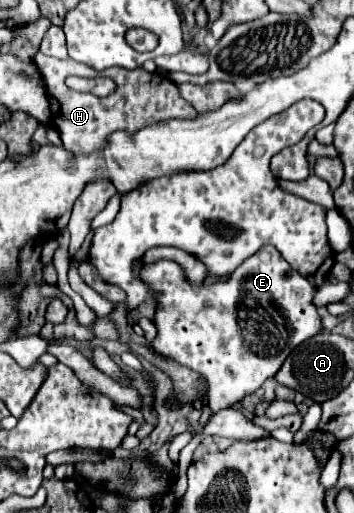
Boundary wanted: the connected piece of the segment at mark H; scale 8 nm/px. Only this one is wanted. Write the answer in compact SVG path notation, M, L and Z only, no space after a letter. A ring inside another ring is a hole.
M36 54L34 64L44 74L46 84L46 96L50 100L50 112L52 112L52 124L58 128L60 138L64 142L64 148L74 154L86 154L94 152L94 148L102 148L100 144L106 142L106 136L110 132L116 132L118 128L126 128L126 132L134 132L134 128L144 128L146 124L158 124L158 120L172 120L182 118L188 120L190 116L198 116L194 106L186 104L182 100L182 94L178 92L178 86L170 82L168 76L154 72L148 74L144 68L138 70L124 70L124 68L108 68L102 72L92 70L86 64L78 64L70 58L58 60L44 54ZM68 76L82 76L82 78L96 78L96 76L108 76L116 82L116 92L98 98L92 94L82 94L76 90L70 90L66 86Z

